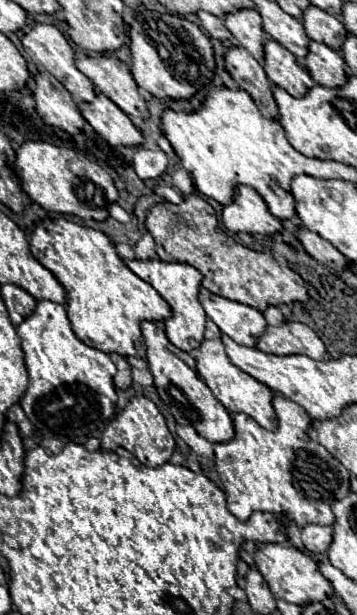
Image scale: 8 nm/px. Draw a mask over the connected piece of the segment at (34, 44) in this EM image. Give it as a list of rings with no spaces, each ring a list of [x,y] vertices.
[[[33,25],[33,29],[23,37],[23,49],[27,51],[27,55],[33,59],[33,63],[37,67],[43,67],[47,69],[57,81],[61,81],[65,85],[65,89],[73,95],[73,99],[77,103],[81,101],[93,101],[95,99],[95,85],[75,67],[75,51],[73,47],[69,45],[69,41],[65,39],[65,35],[53,27],[53,25]]]

